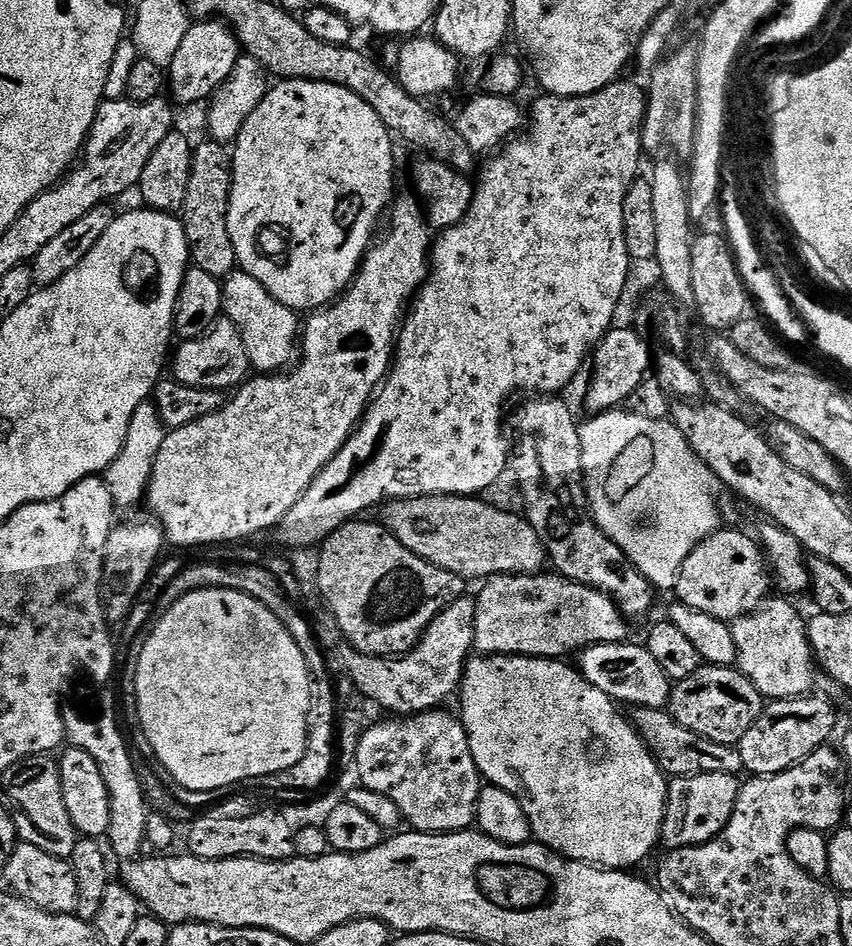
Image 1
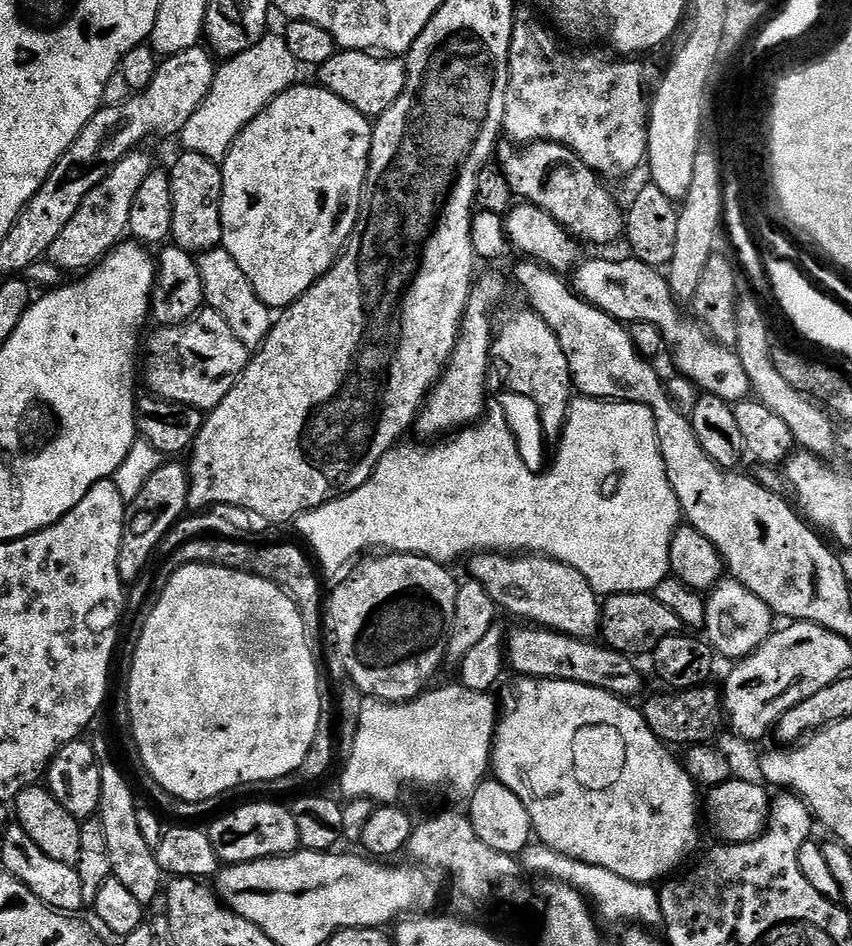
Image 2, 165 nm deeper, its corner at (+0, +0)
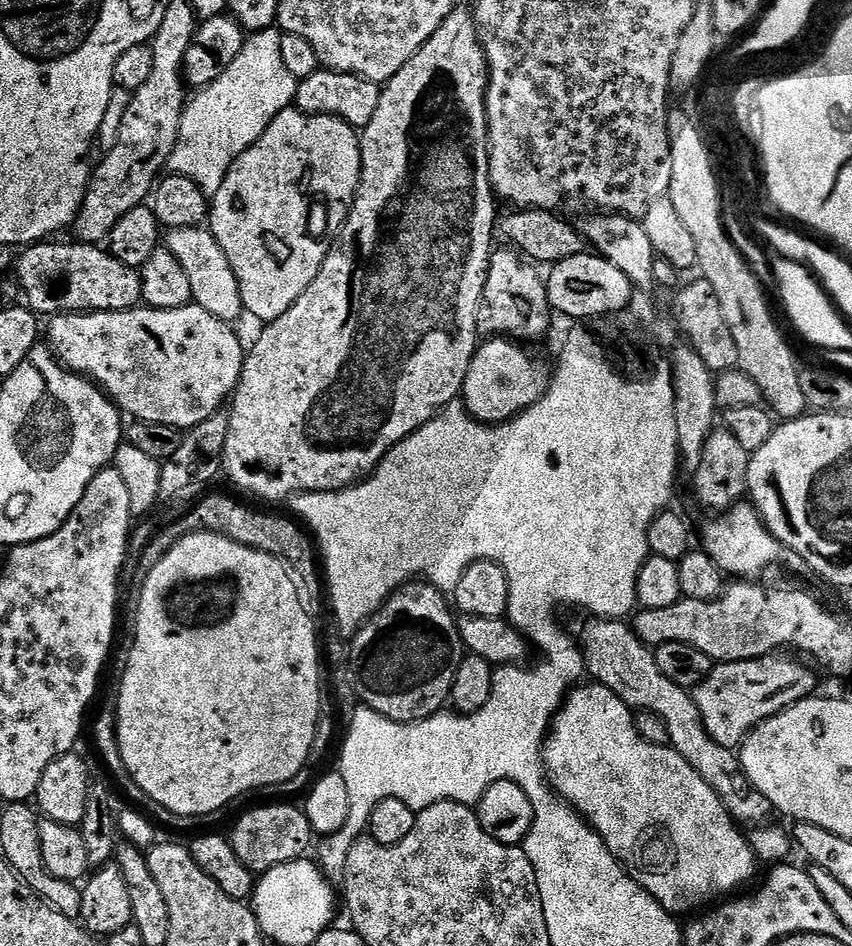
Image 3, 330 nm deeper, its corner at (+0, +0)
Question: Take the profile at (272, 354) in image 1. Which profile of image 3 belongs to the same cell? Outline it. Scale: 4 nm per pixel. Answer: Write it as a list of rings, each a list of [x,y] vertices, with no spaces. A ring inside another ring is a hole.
[[[207,227],[173,228],[167,233],[166,247],[178,262],[182,262],[182,270],[186,270],[186,278],[190,278],[190,290],[197,306],[225,322],[236,322],[239,316],[245,315],[238,278],[234,278],[234,270],[222,246],[218,246]]]

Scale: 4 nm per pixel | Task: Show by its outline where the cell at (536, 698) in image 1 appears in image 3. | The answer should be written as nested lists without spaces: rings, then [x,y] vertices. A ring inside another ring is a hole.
[[[588,682],[583,686],[573,688],[568,693],[564,703],[560,705],[559,712],[552,719],[552,727],[549,728],[544,741],[544,771],[553,792],[575,808],[577,814],[604,839],[604,844],[624,865],[624,871],[638,882],[638,886],[642,886],[649,892],[668,912],[681,914],[680,912],[693,911],[692,913],[695,913],[697,910],[711,905],[717,898],[727,897],[729,894],[740,890],[735,890],[735,888],[742,887],[756,872],[758,861],[756,855],[752,853],[752,847],[748,845],[747,835],[738,827],[732,815],[726,810],[726,806],[722,806],[718,794],[714,794],[714,790],[710,790],[710,786],[706,786],[702,774],[698,774],[698,770],[694,770],[694,766],[690,766],[690,762],[686,762],[686,758],[682,758],[682,754],[678,754],[672,747],[646,742],[636,730],[633,709],[629,708],[626,702],[622,702],[622,698],[618,698],[618,694],[614,694],[614,690],[610,690],[606,686]]]

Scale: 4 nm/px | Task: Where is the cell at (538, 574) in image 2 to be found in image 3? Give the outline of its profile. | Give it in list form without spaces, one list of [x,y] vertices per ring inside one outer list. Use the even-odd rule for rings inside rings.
[[[592,618],[584,628],[584,644],[582,640],[582,651],[584,653],[584,667],[587,675],[595,683],[606,686],[622,698],[629,708],[641,712],[652,712],[663,722],[664,729],[668,731],[668,744],[718,794],[722,806],[732,815],[737,825],[763,826],[769,823],[774,809],[772,803],[763,794],[753,788],[751,782],[740,765],[739,755],[733,749],[722,746],[710,738],[705,730],[700,715],[696,709],[695,699],[690,695],[689,689],[674,686],[670,678],[666,678],[659,669],[656,661],[656,653],[649,645],[637,638],[631,627],[627,628],[624,620],[605,620],[603,618]]]

